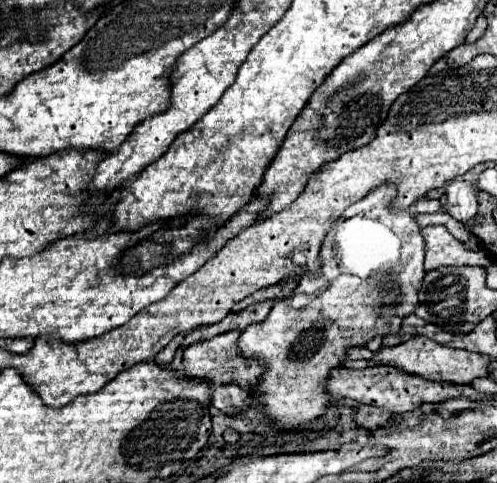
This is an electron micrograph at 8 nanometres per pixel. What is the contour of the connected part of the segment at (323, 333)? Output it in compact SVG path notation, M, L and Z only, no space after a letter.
M382 185L380 189L376 189L374 193L366 195L364 199L360 199L358 203L350 205L342 215L340 221L334 223L334 227L328 231L328 235L324 237L324 245L322 245L322 251L320 251L320 257L322 257L322 267L324 267L324 273L318 275L318 277L312 277L312 275L306 275L298 287L294 289L292 297L284 299L284 301L276 301L270 315L262 321L262 323L256 323L256 325L250 325L238 339L238 351L242 351L246 357L254 357L258 361L264 361L268 365L268 371L264 373L262 381L260 381L260 387L262 387L262 395L264 397L264 411L272 415L272 425L276 427L282 427L282 429L294 429L294 427L304 427L312 421L316 421L318 417L322 417L326 413L326 409L330 407L330 395L326 393L326 381L330 377L330 371L342 367L342 363L348 359L346 357L346 351L350 347L364 347L370 339L374 337L388 337L388 335L396 335L400 331L400 325L402 325L402 319L408 317L410 313L414 313L414 309L418 307L418 293L422 289L422 279L424 279L424 241L422 241L422 235L420 235L420 227L416 225L416 221L412 219L410 211L396 211L392 209L392 201L396 197L396 189L394 185Z

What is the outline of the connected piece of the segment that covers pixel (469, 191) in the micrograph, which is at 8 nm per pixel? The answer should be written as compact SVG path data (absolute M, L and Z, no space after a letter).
M452 181L446 187L446 205L448 205L448 213L460 221L466 223L476 215L478 209L478 201L476 201L476 189L472 183L466 181Z

